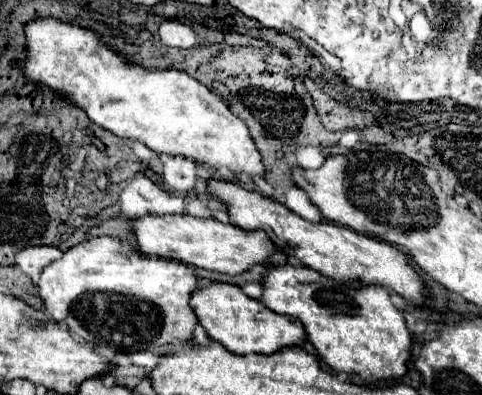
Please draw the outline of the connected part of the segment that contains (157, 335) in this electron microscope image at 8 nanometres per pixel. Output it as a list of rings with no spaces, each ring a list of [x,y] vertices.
[[[97,236],[69,248],[59,260],[51,262],[41,272],[37,288],[53,320],[65,322],[69,316],[69,332],[73,336],[107,348],[115,354],[131,354],[143,350],[155,352],[159,346],[165,344],[189,342],[199,322],[189,306],[191,294],[199,290],[199,278],[195,276],[195,272],[187,264],[175,260],[145,256],[135,248],[131,240]]]

